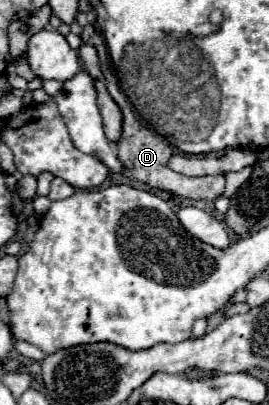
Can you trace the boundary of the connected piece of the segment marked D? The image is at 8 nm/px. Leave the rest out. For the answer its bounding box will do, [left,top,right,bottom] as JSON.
[78,20,224,200]

